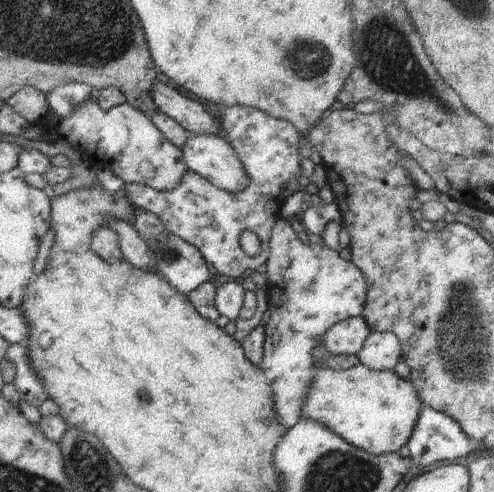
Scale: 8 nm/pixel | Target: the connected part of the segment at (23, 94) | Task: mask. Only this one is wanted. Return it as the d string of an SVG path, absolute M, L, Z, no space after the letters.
M31 85L22 88L8 100L7 104L11 105L21 116L24 116L31 125L39 125L39 122L43 121L52 111L46 94Z

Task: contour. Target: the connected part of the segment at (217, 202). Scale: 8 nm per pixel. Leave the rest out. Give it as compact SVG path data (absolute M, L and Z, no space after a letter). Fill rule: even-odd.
M239 105L223 108L220 121L225 140L239 156L248 176L248 186L242 191L224 191L191 170L186 172L180 185L170 191L158 191L137 183L123 184L122 188L136 204L136 210L160 216L173 235L199 248L213 273L238 280L241 272L249 268L259 278L269 254L270 230L275 219L279 218L280 206L284 202L279 189L293 179L304 183L299 168L299 134L286 120L276 119L259 109ZM242 230L250 230L260 240L257 256L248 257L241 250L238 238Z

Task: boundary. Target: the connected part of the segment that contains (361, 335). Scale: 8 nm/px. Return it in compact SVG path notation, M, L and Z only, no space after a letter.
M349 317L324 332L322 345L332 355L351 356L363 346L368 334L363 317Z

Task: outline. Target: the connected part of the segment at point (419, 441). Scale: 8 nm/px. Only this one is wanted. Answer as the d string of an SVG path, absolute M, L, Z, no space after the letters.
M423 404L405 446L409 450L409 459L417 466L429 466L433 462L443 462L443 460L457 460L473 451L473 448L469 446L466 434L450 416Z

